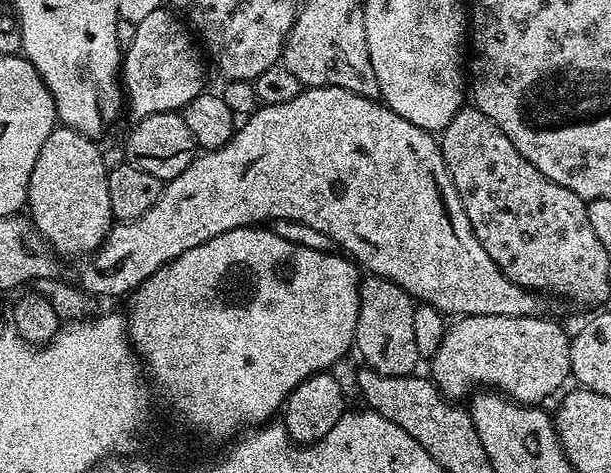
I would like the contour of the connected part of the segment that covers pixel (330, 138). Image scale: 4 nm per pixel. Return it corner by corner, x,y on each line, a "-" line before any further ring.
328,85
316,89
304,88
303,92
297,95
297,99
289,99
289,103
277,103
276,105
264,105
256,108
255,112
236,128
230,139
221,148
200,152
189,163
189,167
185,167
185,171
181,171
181,175
177,175
171,181
166,182
161,195
157,195
157,203
153,203
153,207
149,207
149,211
145,211
145,215
141,215
132,221
112,224
102,245
86,258
85,264
87,266
80,271
77,281
83,292
88,295
94,295
95,297
96,295
99,297
124,296
123,298
126,298
128,294
138,289
141,283
145,283
145,279
149,279
149,275
153,275
161,267
165,267
173,259
177,259
177,255
185,255
185,251
205,243
225,231
246,229
256,223
274,223
277,221
305,223
305,227
313,227
313,231
321,231
321,235
329,235
329,239
333,239
336,246
348,258
354,259
364,270
367,268
366,272
368,274
391,280
398,287
403,288
416,302
432,305
433,308
438,309
444,315
455,313
454,315
464,317
472,317
473,315
542,317
548,312
548,298
544,294
535,293
531,289
513,283
499,270
497,263
493,263
493,259
489,259
485,247
481,247
477,235
471,230
469,215
465,215
465,207
453,187
453,179
447,170
440,142
430,132
409,123
408,119
403,119
401,115
395,114
394,111
388,109
385,104
378,100
362,97
353,91
345,91
341,87
329,87

